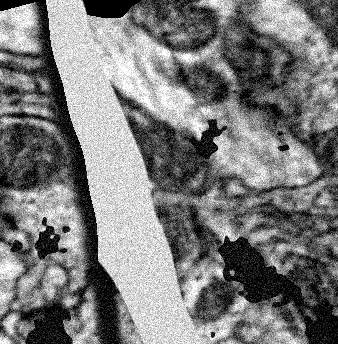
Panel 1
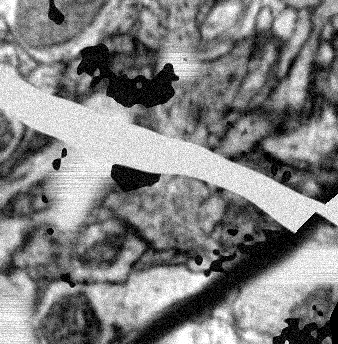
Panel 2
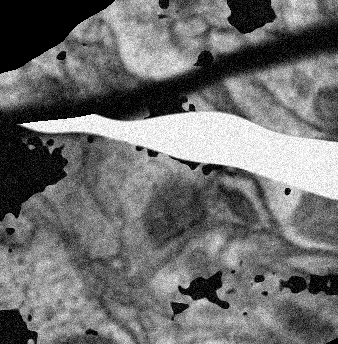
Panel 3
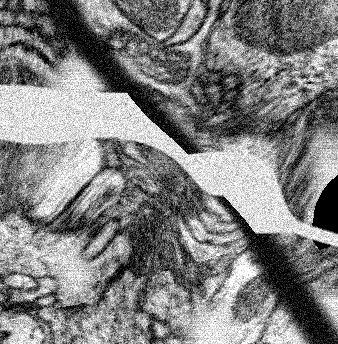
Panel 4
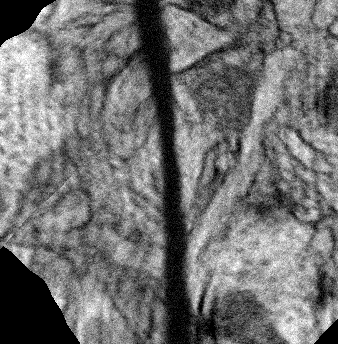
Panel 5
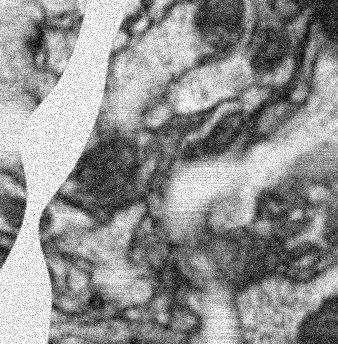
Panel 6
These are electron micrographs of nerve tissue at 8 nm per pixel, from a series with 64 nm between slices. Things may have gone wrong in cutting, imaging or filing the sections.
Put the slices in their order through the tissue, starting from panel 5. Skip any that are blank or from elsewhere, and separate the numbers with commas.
5, 3, 2, 6, 4, 1

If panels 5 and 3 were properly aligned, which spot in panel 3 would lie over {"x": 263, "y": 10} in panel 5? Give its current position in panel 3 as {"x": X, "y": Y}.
{"x": 79, "y": 53}

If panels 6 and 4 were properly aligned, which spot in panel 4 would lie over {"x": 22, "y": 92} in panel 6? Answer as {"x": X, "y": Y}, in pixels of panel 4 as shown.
{"x": 127, "y": 305}

